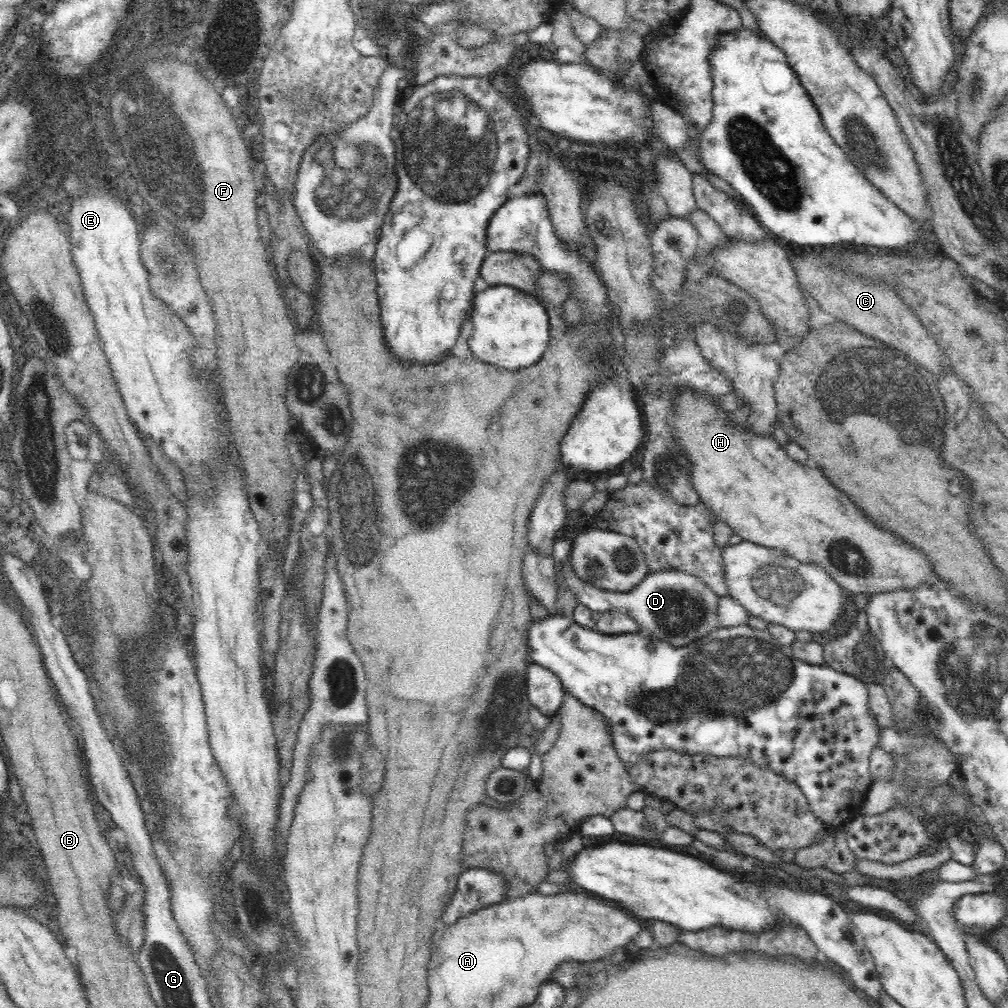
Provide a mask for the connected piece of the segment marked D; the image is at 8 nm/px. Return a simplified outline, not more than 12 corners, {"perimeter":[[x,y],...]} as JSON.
{"perimeter":[[562,564],[576,600],[618,610],[674,647],[720,627],[720,596],[698,576],[650,573],[630,592],[583,582]]}

